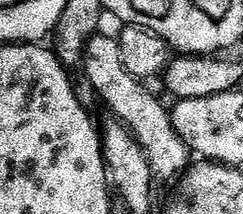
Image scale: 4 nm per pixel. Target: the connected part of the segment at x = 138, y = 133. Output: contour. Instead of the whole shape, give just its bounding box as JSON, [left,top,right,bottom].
[82,34,189,181]

